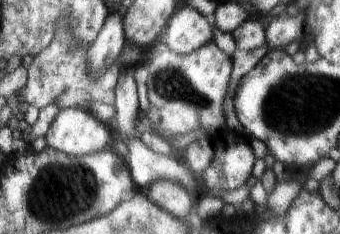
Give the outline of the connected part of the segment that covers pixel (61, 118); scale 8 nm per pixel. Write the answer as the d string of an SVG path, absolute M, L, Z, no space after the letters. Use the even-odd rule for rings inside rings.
M61 108L44 137L49 148L74 156L113 145L110 124L100 122L87 108Z

